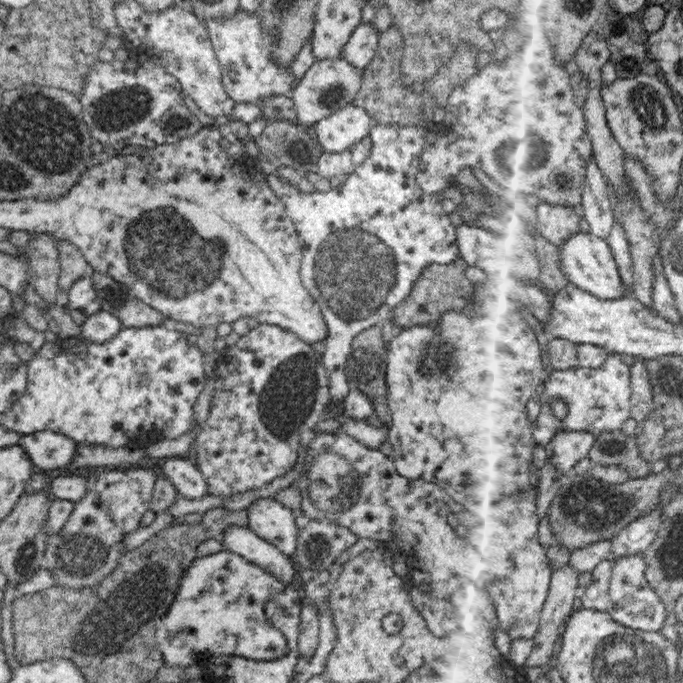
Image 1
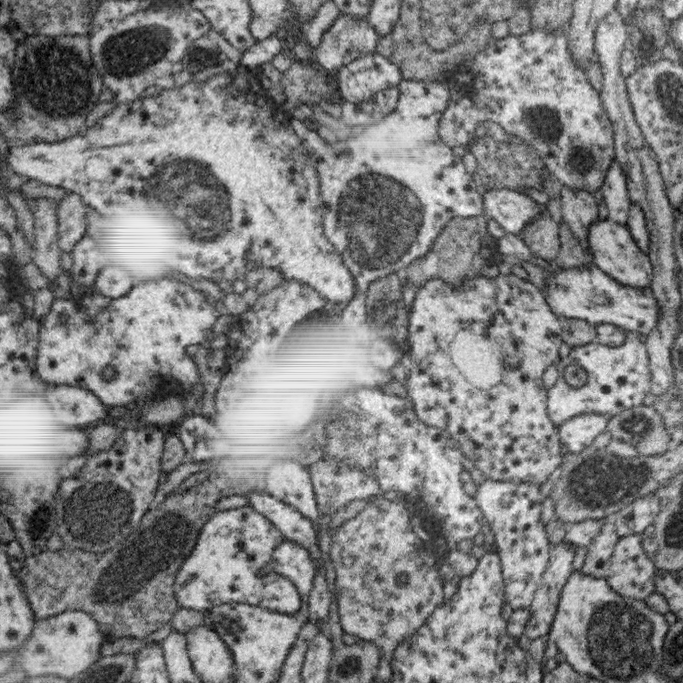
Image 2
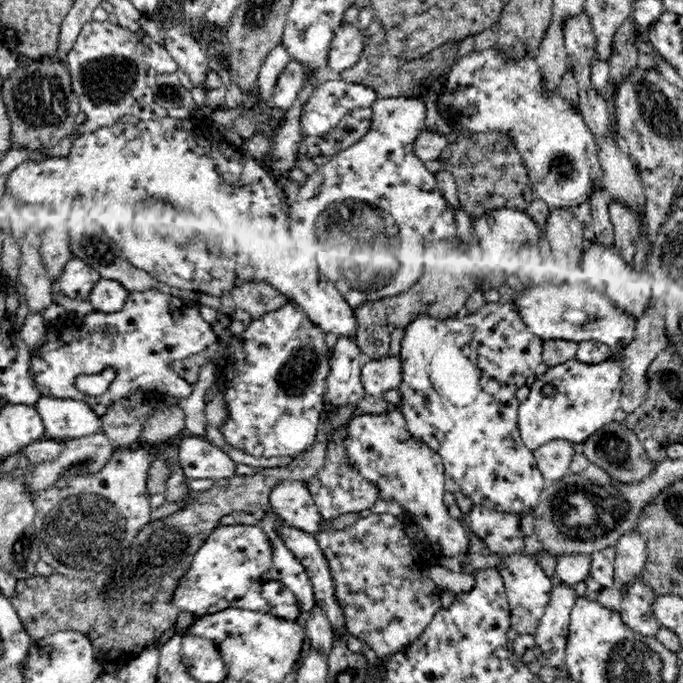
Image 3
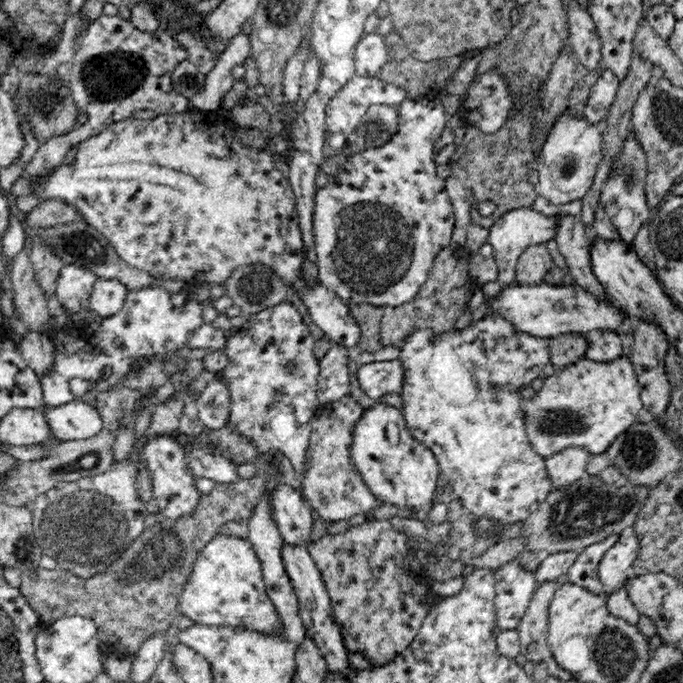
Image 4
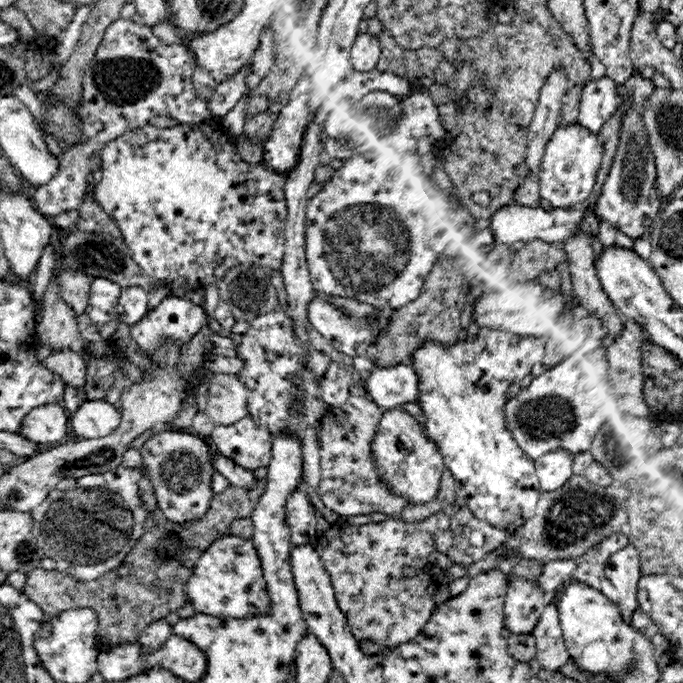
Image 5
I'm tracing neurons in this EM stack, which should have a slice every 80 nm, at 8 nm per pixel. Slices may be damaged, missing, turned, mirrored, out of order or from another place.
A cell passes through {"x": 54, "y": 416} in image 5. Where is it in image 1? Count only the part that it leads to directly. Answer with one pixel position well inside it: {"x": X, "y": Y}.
{"x": 1, "y": 478}

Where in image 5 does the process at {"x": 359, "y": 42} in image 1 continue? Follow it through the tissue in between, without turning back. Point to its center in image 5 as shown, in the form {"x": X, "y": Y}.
{"x": 366, "y": 51}

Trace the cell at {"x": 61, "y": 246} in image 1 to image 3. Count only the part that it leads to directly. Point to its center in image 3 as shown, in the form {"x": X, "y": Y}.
{"x": 56, "y": 249}

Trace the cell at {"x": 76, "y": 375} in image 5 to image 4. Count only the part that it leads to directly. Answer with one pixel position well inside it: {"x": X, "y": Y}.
{"x": 36, "y": 348}

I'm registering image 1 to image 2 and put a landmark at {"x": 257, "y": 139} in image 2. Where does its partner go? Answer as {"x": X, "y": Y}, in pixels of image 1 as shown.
{"x": 234, "y": 195}

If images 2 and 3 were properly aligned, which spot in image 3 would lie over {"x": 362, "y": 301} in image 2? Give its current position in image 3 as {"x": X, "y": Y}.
{"x": 352, "y": 327}

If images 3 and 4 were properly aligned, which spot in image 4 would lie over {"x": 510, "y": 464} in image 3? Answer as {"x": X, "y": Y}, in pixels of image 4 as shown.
{"x": 518, "y": 467}

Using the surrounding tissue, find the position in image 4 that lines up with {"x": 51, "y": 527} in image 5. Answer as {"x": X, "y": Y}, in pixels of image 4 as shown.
{"x": 47, "y": 529}

